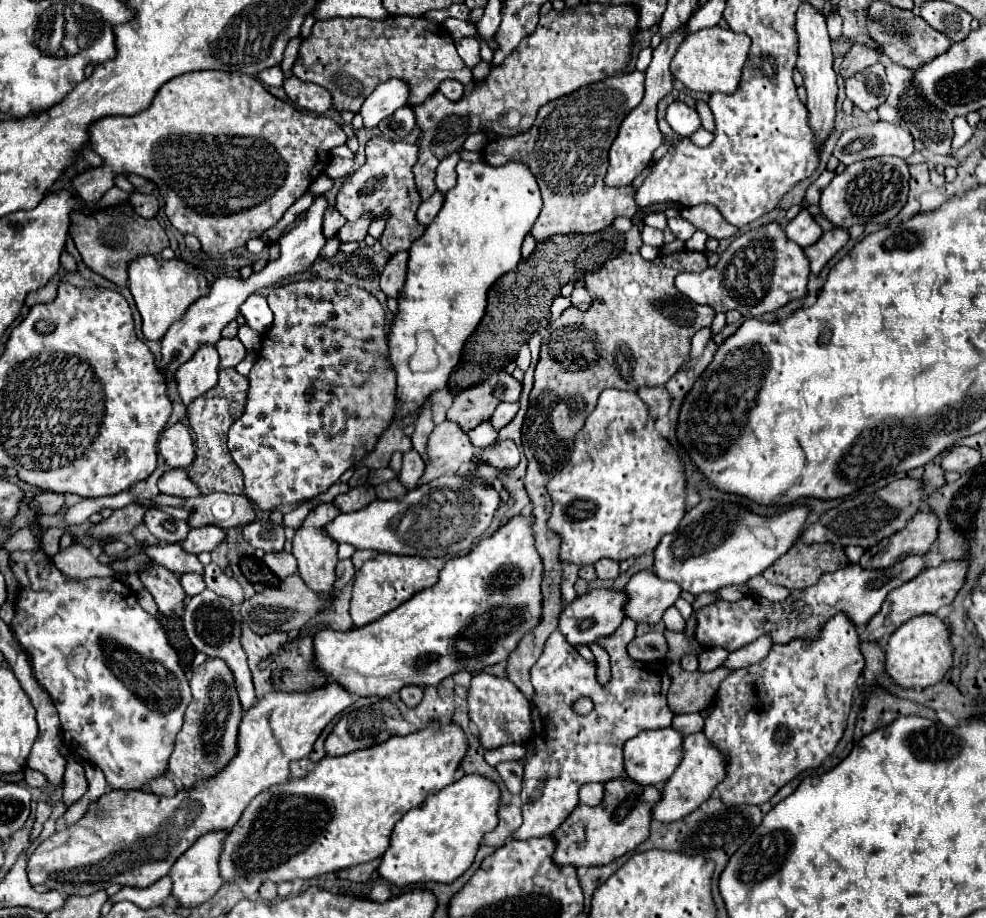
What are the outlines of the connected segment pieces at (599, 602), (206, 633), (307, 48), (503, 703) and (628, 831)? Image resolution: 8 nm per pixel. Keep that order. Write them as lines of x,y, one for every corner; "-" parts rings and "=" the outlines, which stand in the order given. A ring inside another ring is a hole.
616,589
588,591
564,607
564,613
560,615
560,625
558,625
560,633
566,637
570,645
580,645
580,643
588,645
588,643
594,643
598,637
608,637
626,619
626,609
624,609
626,603
628,603
626,591
616,591
=
210,589
194,595
186,603
184,629
186,629
188,639
192,641
192,645
198,651
206,653
208,657
218,657
218,659
222,659
230,667
230,671
234,675
234,681
236,681
238,695
240,695
240,703
242,703
244,709
248,709
254,703
256,695
254,695
254,685
252,685
252,677
250,677
252,673
250,673
248,663
246,663
246,653
242,649
242,643
240,643
240,637
242,637
240,623
242,623
242,617
238,615
238,611
232,605
232,601
228,597
216,595
=
336,17
328,21
316,21
312,27
312,35
304,39
300,45
292,73
306,83
316,83
328,89
334,107
338,111
352,111
352,113
358,113
366,95
370,95
380,83
388,79
398,77
408,85
410,89
408,107
416,107
422,101
426,101
430,95
438,91
438,85
446,79
456,79
462,85
468,85
472,81
472,71
460,61
454,47
454,39
446,31
446,27
426,17
386,17
384,21
368,21
362,17
354,19
=
484,671
476,673
468,687
468,715
478,727
480,743
484,749
496,749
510,743
524,745
532,735
530,701
506,677
494,677
=
618,777
608,781
604,801
598,807
578,805
570,817
556,829
554,839
558,841
554,861
558,865
594,867
608,865
610,861
634,851
650,835
652,807
660,801
662,791
656,785
636,785
630,777

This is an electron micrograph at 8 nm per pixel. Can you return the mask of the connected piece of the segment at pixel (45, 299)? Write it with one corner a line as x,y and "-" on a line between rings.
50,281
46,287
28,293
26,305
32,307
32,305
36,305
36,303
52,303
52,301
56,299
56,295
58,295
58,285
56,285
56,281

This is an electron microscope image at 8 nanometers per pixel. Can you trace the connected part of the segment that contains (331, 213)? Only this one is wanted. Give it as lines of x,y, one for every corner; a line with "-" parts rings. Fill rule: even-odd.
328,207
326,209
326,213
324,213
324,225
322,225
322,233
330,239
340,227
344,227
344,223
346,223
346,219
338,213
338,209
336,207

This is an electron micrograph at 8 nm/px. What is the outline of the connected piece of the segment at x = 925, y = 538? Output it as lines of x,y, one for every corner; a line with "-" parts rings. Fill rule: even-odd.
918,511
902,531
886,537
884,541
880,541
880,545
868,549
862,555
860,565
864,569
882,569
892,567
906,555
924,555
936,541
938,525
940,519
934,511
-
866,555
870,557
866,559

